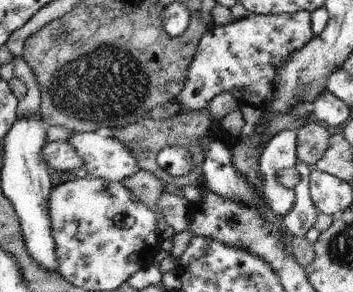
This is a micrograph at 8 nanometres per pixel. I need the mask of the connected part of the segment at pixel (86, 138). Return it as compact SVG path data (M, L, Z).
M74 132L66 141L77 150L91 177L120 182L139 170L129 149L108 132Z

